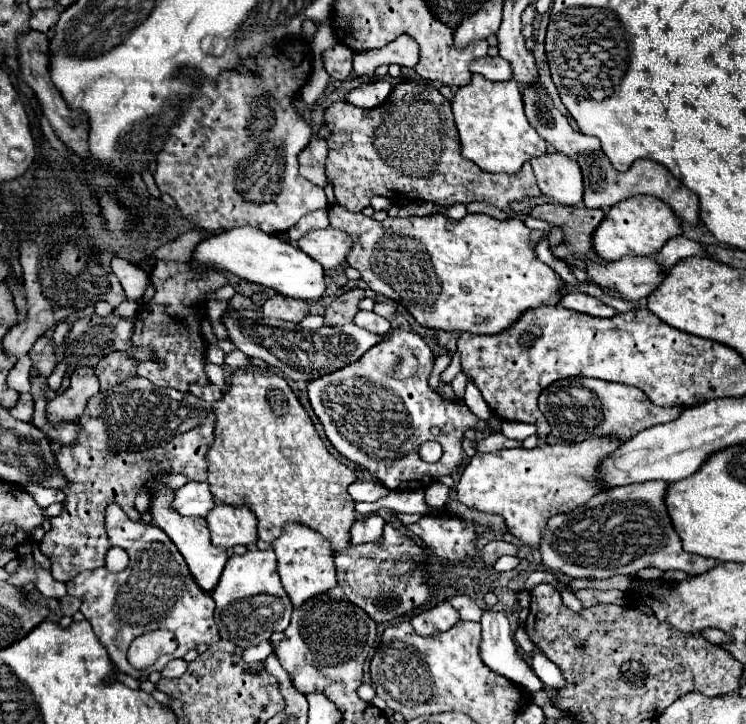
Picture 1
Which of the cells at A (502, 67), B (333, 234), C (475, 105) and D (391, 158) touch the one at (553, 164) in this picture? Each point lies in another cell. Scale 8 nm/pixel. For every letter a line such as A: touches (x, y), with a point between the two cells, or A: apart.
A: apart
B: apart
C: touches (538, 156)
D: touches (535, 177)

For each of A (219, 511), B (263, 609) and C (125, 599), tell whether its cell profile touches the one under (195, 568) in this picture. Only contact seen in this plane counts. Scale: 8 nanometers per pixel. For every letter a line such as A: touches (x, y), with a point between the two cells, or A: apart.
A: touches (210, 538)
B: touches (220, 574)
C: touches (182, 557)

